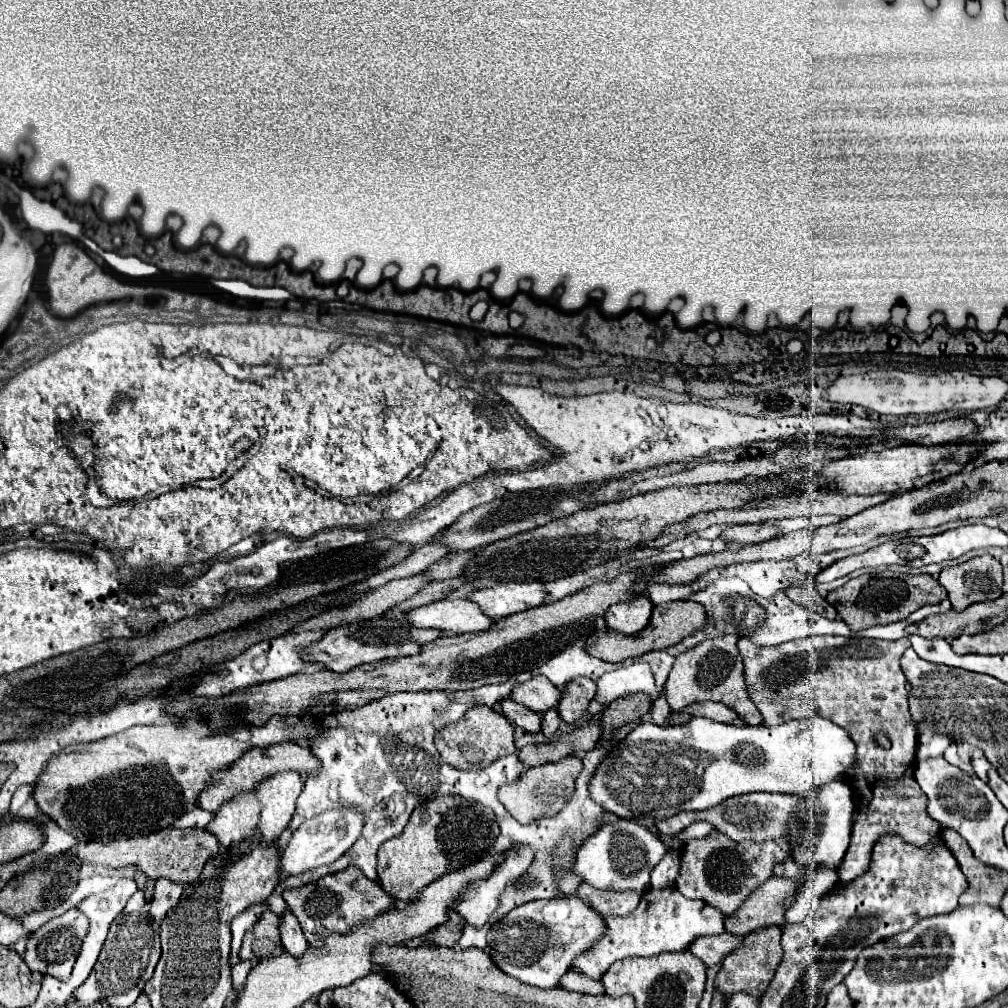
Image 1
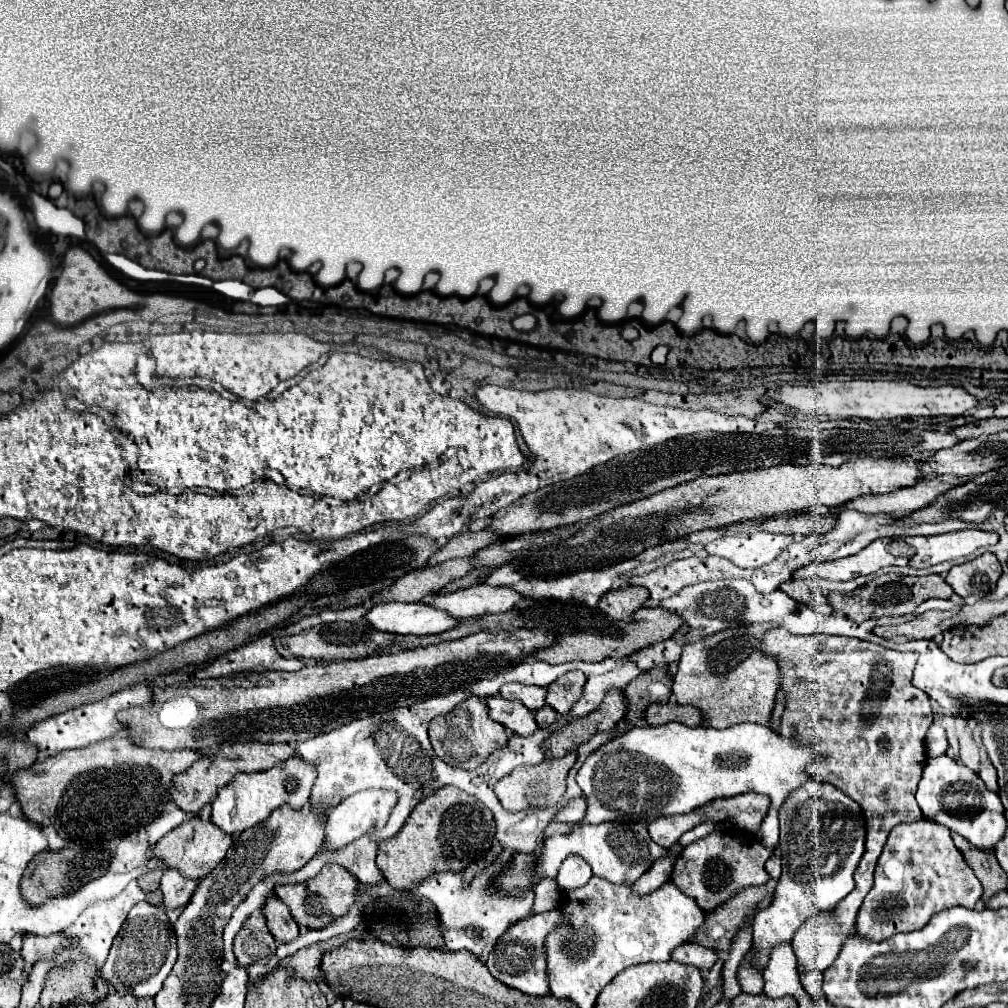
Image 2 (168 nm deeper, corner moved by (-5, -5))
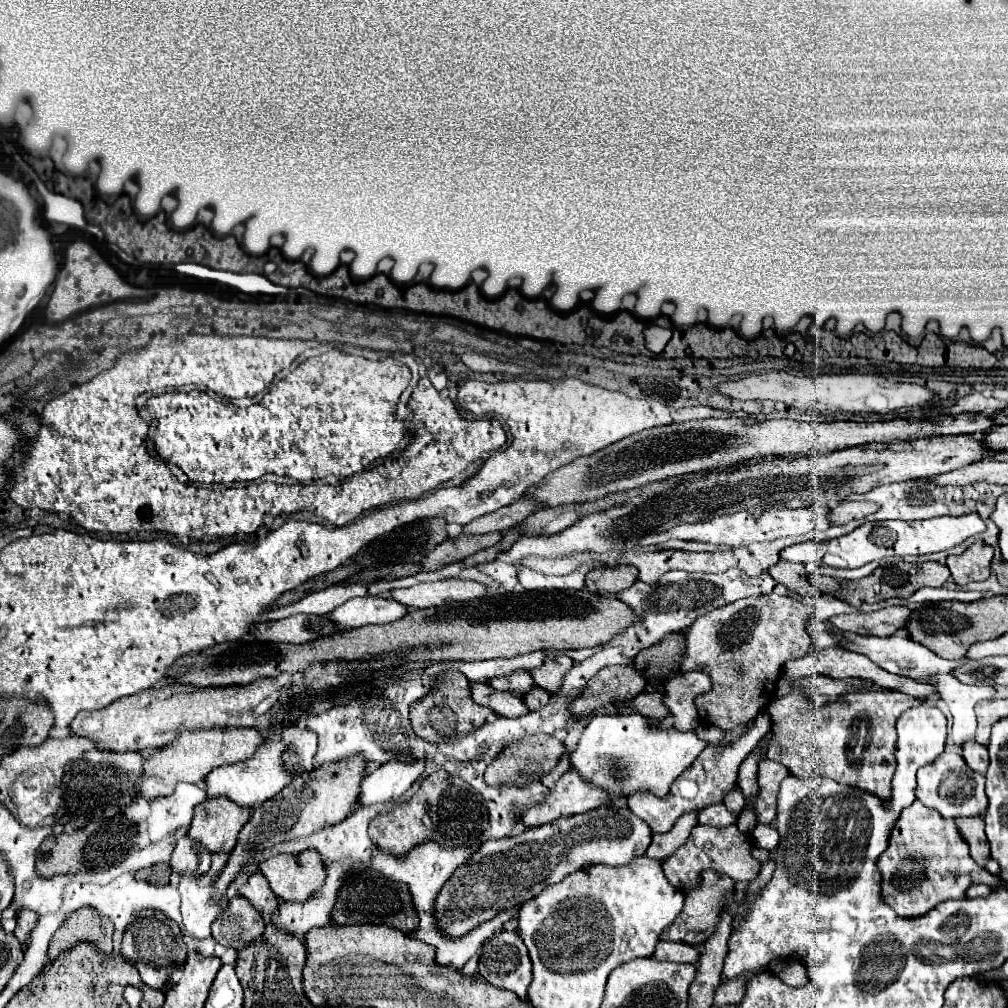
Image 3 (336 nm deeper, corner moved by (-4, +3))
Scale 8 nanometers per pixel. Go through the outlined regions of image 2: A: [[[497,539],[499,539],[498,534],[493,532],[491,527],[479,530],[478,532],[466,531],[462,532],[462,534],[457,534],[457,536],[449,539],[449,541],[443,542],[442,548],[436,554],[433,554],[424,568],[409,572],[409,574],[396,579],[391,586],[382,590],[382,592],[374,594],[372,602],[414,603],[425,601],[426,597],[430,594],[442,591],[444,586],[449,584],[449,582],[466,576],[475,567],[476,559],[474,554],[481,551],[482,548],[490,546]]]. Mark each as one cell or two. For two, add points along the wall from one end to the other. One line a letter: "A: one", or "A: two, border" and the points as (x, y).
A: two, border (473, 557), (452, 557), (434, 565), (426, 565)

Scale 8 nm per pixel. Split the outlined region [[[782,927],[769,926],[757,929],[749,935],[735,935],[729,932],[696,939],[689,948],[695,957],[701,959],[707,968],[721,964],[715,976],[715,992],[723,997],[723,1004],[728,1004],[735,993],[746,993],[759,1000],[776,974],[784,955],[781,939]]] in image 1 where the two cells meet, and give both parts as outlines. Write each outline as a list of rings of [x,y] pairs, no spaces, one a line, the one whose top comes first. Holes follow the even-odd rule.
[[[777,926],[757,929],[745,935],[743,945],[724,958],[714,981],[715,992],[721,994],[723,1004],[728,1004],[735,993],[746,993],[756,1000],[765,995],[784,955],[781,943],[782,932],[783,928]]]
[[[729,932],[696,939],[689,948],[695,957],[701,959],[707,968],[722,964],[724,958],[743,945],[744,936]]]

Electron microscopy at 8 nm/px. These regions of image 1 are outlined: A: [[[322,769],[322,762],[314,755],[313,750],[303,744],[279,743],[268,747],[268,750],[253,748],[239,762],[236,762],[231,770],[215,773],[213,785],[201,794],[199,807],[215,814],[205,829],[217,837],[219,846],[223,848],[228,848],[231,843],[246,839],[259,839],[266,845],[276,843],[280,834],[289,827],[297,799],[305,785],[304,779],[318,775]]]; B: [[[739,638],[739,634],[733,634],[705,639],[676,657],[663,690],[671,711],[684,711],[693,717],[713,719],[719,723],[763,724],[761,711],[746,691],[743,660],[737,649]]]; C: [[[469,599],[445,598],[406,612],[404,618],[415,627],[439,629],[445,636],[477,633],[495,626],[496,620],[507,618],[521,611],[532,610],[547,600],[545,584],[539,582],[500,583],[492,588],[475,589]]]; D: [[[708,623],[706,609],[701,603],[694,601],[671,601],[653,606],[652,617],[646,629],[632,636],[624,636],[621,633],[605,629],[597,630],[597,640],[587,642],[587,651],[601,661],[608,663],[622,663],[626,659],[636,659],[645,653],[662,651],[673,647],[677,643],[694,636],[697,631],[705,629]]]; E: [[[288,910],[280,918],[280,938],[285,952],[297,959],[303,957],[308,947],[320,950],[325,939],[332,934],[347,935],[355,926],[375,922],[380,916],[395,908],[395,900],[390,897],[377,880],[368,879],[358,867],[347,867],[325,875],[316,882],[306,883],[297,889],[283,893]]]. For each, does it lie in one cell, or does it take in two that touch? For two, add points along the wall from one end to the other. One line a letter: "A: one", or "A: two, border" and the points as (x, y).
A: two, border (303, 779), (295, 770), (272, 774), (253, 791), (237, 794), (214, 813)
B: two, border (682, 710), (693, 702), (713, 700), (732, 708), (742, 722)
C: two, border (468, 599), (473, 600), (495, 620)
D: one
E: two, border (288, 910), (299, 923), (303, 937), (309, 946)

